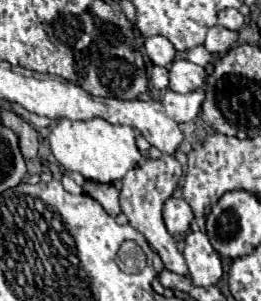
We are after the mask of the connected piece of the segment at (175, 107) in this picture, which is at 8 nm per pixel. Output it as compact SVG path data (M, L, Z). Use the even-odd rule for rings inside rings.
M165 90L161 102L167 110L167 116L181 124L181 122L191 122L193 118L197 118L203 100L205 100L205 94L201 94L201 92L177 94L173 90Z

